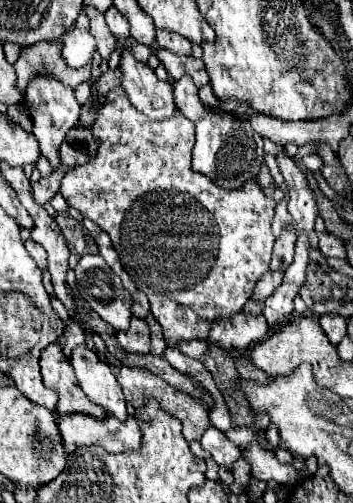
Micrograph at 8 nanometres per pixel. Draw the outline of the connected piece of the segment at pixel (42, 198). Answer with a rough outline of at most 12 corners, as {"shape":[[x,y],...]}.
{"shape":[[67,167],[31,183],[37,203],[45,205],[59,193]]}

